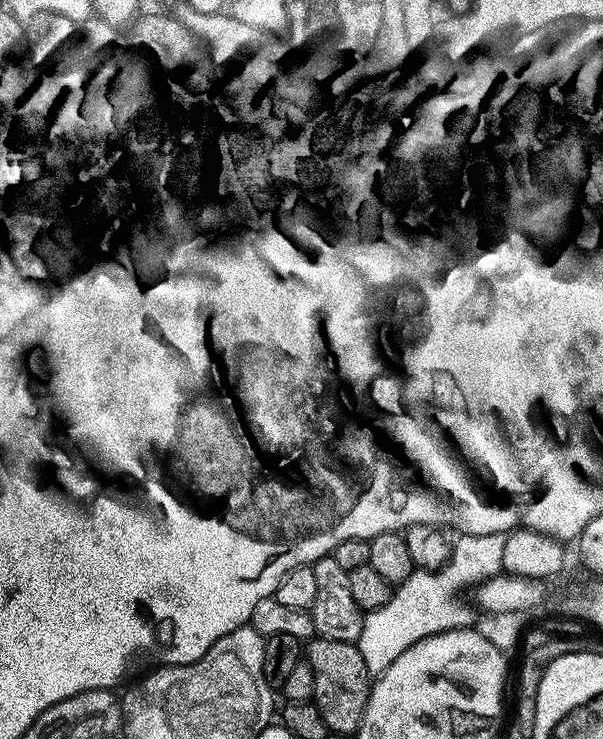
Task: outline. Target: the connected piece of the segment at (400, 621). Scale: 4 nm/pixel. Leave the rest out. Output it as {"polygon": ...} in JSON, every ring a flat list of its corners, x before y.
{"polygon":[[498,532,477,536,457,535,452,545,452,556,443,567,436,571,413,570,406,582,395,585,386,606,378,606,378,610,373,612,364,612,358,647,362,658,366,658,369,673,385,672,400,654,427,636,455,628,473,627,477,623,477,613,460,601,460,591,463,588,475,589,491,576,501,575,502,550,506,547,504,539]]}

